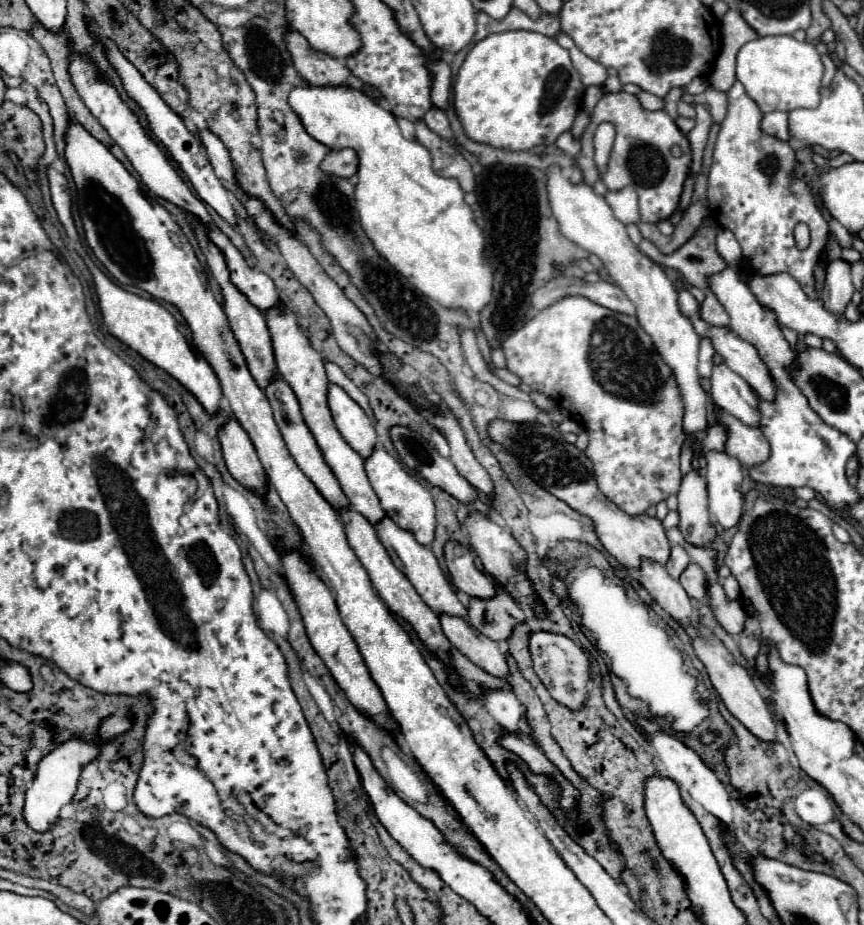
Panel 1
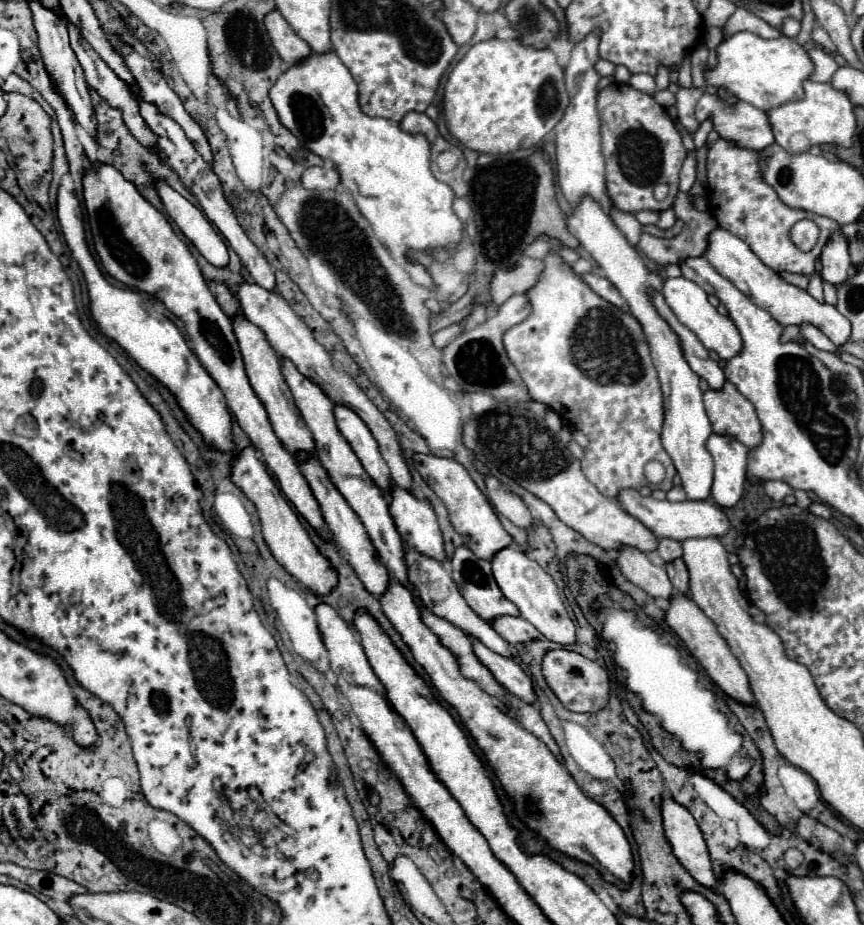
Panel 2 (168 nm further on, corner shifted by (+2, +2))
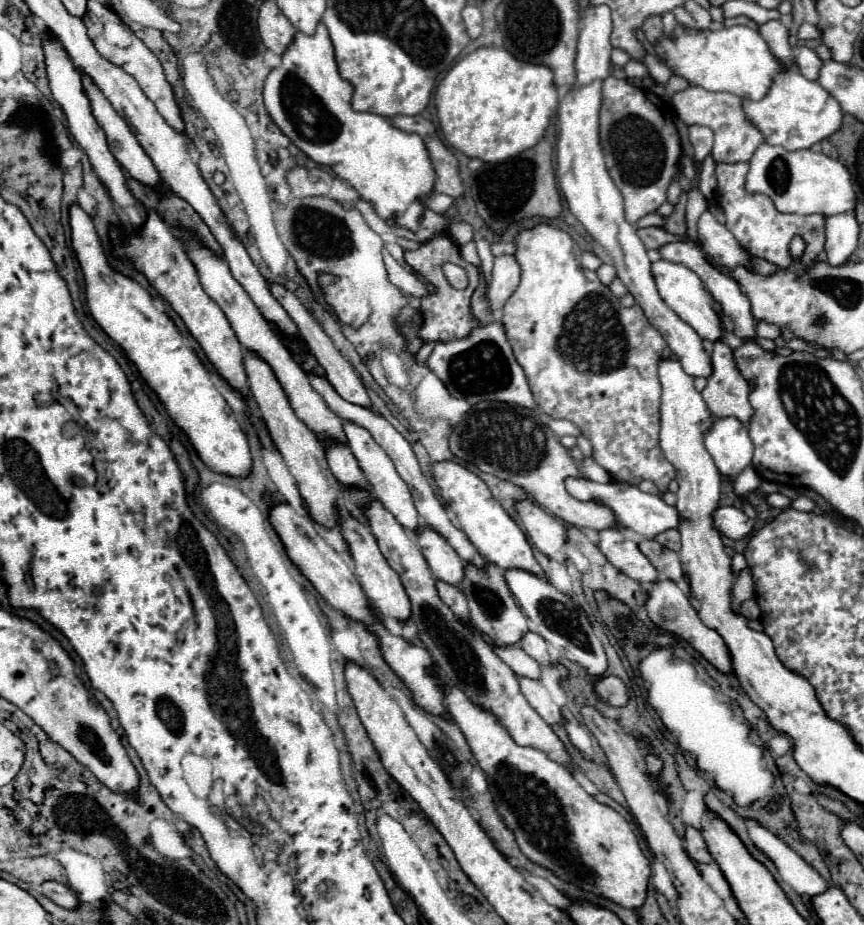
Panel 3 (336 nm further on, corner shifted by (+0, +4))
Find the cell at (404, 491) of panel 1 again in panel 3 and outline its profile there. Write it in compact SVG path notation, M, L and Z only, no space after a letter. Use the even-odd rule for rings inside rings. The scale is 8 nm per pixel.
M419 529L417 531L419 547L429 563L429 569L435 579L445 581L449 585L461 585L461 575L465 569L463 559L455 553L455 549L435 531L431 529Z

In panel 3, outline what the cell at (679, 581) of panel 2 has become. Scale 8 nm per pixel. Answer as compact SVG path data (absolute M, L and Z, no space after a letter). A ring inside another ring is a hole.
M655 539L651 541L641 541L639 543L641 553L653 563L653 567L659 573L659 579L671 579L671 581L681 581L683 579L683 569L679 555L675 551L669 551L661 547Z

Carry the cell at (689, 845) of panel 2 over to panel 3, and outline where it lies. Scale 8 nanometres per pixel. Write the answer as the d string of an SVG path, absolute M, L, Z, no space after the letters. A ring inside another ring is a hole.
M687 827L687 831L685 831L685 849L687 849L689 857L697 863L709 863L711 861L711 855L707 851L707 843L705 843L701 831L697 831L693 827Z

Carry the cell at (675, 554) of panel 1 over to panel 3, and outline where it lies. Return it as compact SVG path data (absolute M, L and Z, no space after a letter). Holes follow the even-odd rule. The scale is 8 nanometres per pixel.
M673 529L673 531L663 531L661 535L655 537L655 541L659 541L663 547L671 549L671 551L679 551L681 549L681 539L679 539L679 531Z

